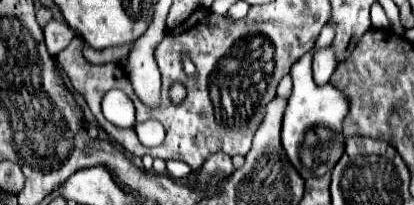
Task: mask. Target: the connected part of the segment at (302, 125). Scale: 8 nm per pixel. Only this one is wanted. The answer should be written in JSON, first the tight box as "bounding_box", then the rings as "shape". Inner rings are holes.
{"bounding_box":[282,53,348,179],"shape":[[[306,53],[300,61],[296,61],[292,65],[292,79],[294,79],[294,89],[292,95],[288,99],[288,107],[284,113],[284,121],[282,121],[282,147],[286,151],[288,161],[294,165],[294,169],[300,173],[302,179],[310,179],[310,177],[320,177],[324,173],[328,173],[336,161],[342,157],[344,153],[344,135],[342,135],[342,119],[348,113],[348,101],[344,97],[342,91],[338,91],[336,87],[332,87],[330,83],[324,87],[318,87],[312,81],[312,53]],[[316,127],[326,127],[330,129],[330,139],[324,147],[324,159],[320,161],[320,165],[316,169],[304,169],[300,163],[300,147],[304,143],[304,139],[308,137],[310,131],[314,131]]]}

